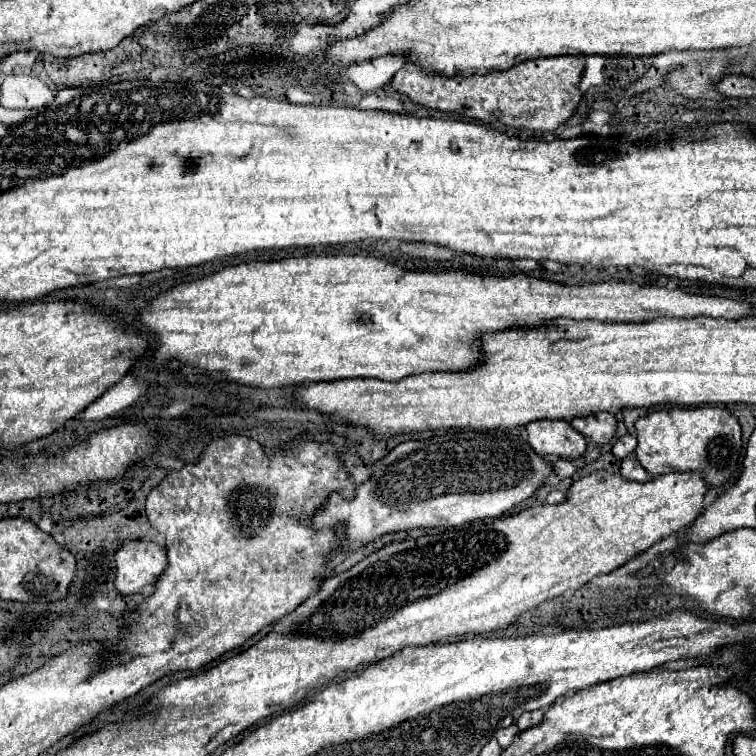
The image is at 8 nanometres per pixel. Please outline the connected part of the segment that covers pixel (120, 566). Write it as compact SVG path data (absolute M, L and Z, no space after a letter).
M135 540L125 542L117 554L117 580L115 588L121 594L137 594L143 586L155 584L155 580L163 574L167 554L165 548L161 548L155 542Z

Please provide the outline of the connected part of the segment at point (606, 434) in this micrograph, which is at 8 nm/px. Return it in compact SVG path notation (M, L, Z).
M595 412L591 416L577 416L571 420L571 426L579 430L587 440L595 444L607 444L615 436L617 420L611 412Z

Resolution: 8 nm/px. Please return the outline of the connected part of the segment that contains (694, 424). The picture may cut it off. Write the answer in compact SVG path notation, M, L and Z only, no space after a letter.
M663 408L639 418L635 428L639 442L635 456L651 476L699 470L705 474L707 484L713 490L719 490L729 482L729 478L737 478L741 472L741 426L725 408Z

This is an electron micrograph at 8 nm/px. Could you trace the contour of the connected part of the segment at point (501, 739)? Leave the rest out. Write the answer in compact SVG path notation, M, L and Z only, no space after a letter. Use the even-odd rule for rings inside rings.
M511 724L509 728L501 728L501 730L497 730L497 732L495 732L495 740L499 742L501 748L507 748L507 746L513 742L513 738L515 738L517 732L519 732L517 724Z

